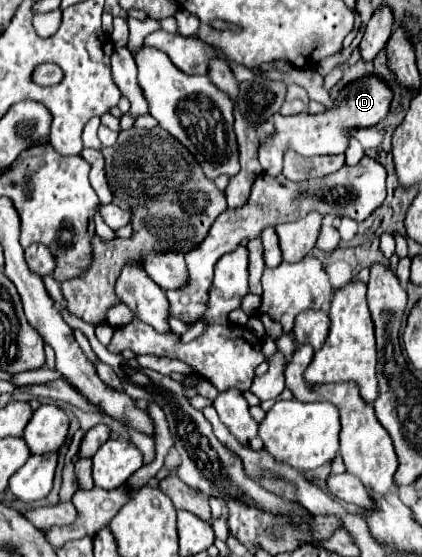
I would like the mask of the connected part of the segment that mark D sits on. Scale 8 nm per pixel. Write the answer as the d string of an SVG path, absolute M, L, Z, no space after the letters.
M366 76L362 80L356 80L348 84L340 96L336 98L336 104L332 110L326 110L322 114L294 114L294 116L282 116L274 114L274 134L260 140L258 148L258 162L266 174L278 174L280 162L286 150L294 150L302 156L322 156L322 154L344 154L348 148L348 134L354 128L368 128L378 124L378 120L384 120L390 112L390 100L392 92L390 88L376 76Z

